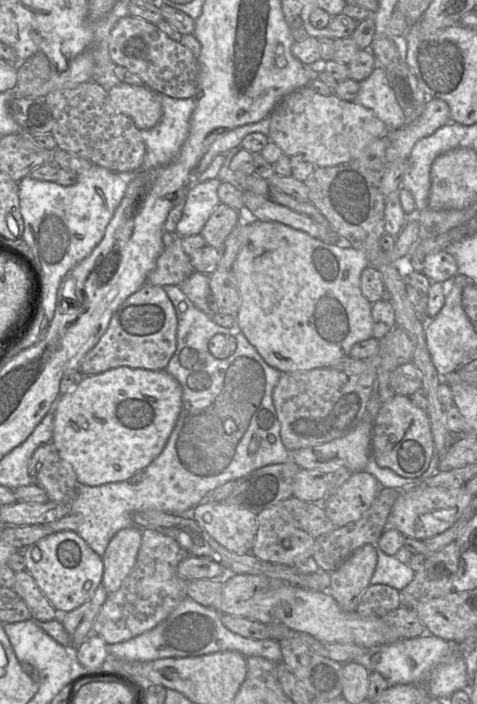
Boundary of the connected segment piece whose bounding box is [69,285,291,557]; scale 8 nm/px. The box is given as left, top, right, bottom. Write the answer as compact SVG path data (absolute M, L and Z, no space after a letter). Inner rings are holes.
M178 285L162 287L170 298L178 319L176 351L165 371L182 387L181 411L163 451L145 468L143 479L139 483L124 481L87 486L77 481L76 495L69 503L69 514L82 517L82 522L75 532L101 557L109 541L118 531L135 526L132 518L136 512L157 510L180 516L203 502L218 486L228 481L237 481L264 466L290 461L291 452L282 443L281 426L272 397L282 373L263 360L243 333L214 323L188 299ZM215 334L235 335L236 349L229 357L217 359L209 352L208 343ZM183 348L192 348L198 353L198 361L192 368L184 368L179 363L179 355ZM268 435L275 437L274 443L268 442Z

